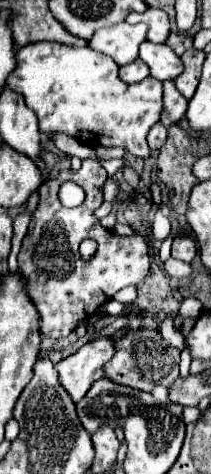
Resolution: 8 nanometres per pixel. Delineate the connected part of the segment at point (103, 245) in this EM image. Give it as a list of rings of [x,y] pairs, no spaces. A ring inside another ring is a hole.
[[[83,160],[79,170],[61,170],[55,180],[47,180],[39,186],[39,204],[29,222],[29,230],[23,238],[19,252],[19,270],[29,282],[29,296],[41,314],[41,334],[51,338],[67,338],[79,322],[89,322],[101,312],[101,308],[113,300],[115,292],[125,286],[139,284],[151,268],[151,244],[147,238],[119,236],[101,226],[95,210],[101,206],[103,184],[107,180],[105,168],[93,160]],[[65,180],[81,182],[85,200],[77,208],[65,208],[59,198],[59,186]],[[91,238],[99,244],[95,256],[83,262],[79,256],[79,244]]]

